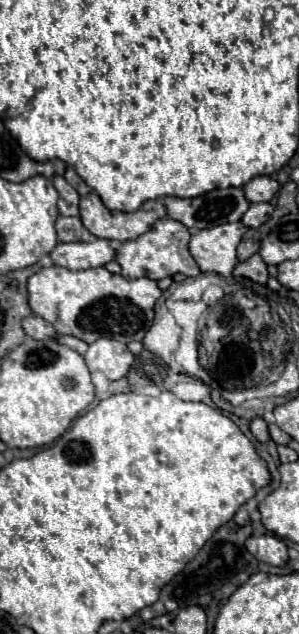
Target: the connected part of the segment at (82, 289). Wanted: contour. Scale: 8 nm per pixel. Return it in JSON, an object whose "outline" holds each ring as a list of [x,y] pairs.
{"outline":[[[61,266],[43,268],[29,278],[29,306],[33,312],[51,322],[59,334],[69,334],[87,344],[97,338],[111,338],[123,344],[143,340],[153,324],[153,306],[161,290],[151,278],[127,280],[121,274],[111,274],[105,268],[71,272]]]}

